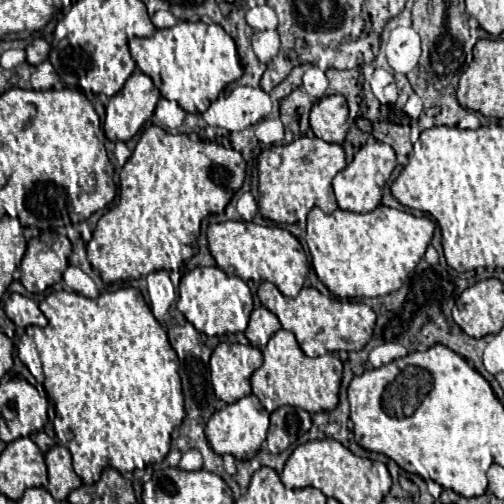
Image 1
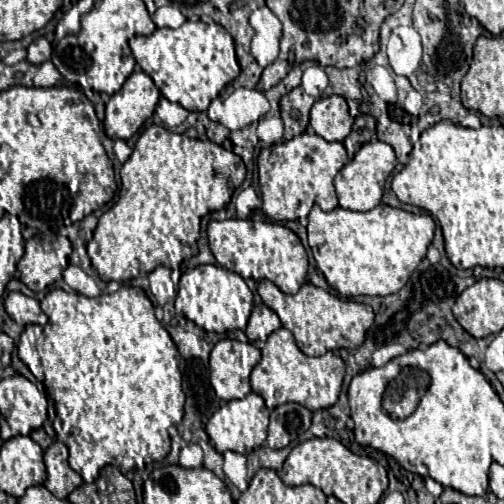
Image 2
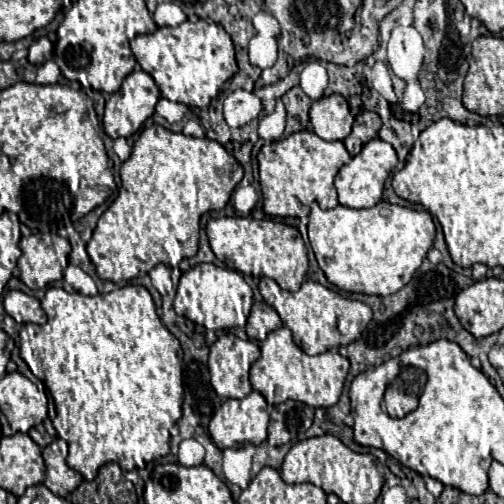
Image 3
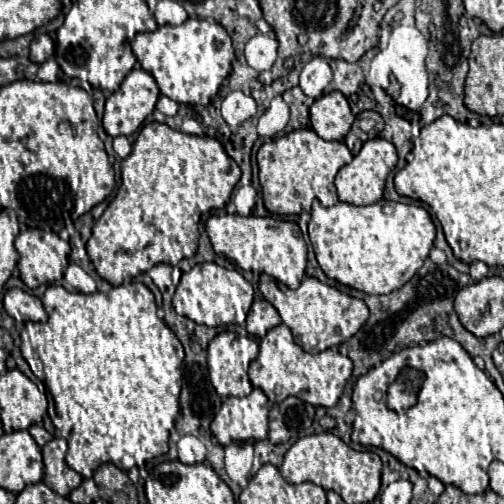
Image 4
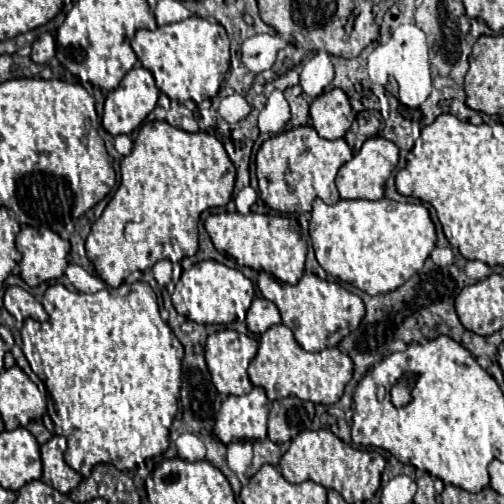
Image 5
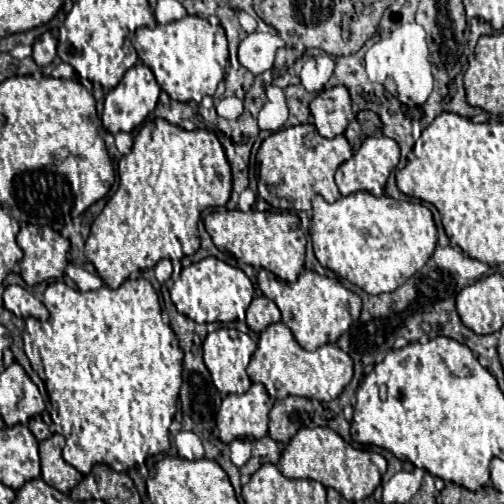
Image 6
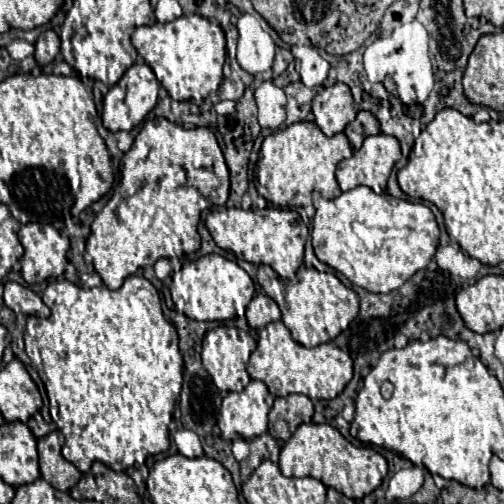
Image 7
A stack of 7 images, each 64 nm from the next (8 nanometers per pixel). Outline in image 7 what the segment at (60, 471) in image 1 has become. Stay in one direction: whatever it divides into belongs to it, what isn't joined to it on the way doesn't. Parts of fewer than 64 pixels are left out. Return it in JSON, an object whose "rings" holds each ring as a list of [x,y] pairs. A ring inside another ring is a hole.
{"rings":[[[54,430],[48,436],[38,440],[38,456],[40,456],[40,474],[52,484],[56,490],[68,492],[80,480],[82,472],[68,460],[64,460],[60,448],[64,444],[64,436]]]}

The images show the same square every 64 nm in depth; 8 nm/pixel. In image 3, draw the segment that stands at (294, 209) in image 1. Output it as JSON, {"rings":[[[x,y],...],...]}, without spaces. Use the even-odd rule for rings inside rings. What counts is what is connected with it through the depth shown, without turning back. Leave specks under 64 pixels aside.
{"rings":[[[300,130],[282,140],[264,144],[262,150],[258,152],[264,212],[268,216],[280,216],[280,218],[286,216],[304,218],[308,216],[312,202],[318,202],[320,208],[338,206],[334,176],[348,162],[350,154],[342,142],[322,140],[310,130]]]}

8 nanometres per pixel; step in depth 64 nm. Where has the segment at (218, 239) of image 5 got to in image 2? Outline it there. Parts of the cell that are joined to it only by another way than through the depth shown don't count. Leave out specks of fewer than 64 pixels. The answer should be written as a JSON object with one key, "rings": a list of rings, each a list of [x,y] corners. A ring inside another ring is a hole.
{"rings":[[[242,218],[212,220],[208,224],[210,250],[216,256],[218,264],[226,270],[240,274],[242,278],[254,280],[272,280],[282,292],[296,294],[306,282],[308,256],[300,238],[286,226],[276,222],[256,222]]]}

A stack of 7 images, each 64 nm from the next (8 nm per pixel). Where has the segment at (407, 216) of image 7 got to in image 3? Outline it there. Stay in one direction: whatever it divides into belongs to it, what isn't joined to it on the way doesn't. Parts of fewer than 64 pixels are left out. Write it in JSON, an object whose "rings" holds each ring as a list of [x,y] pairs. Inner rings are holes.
{"rings":[[[316,202],[310,210],[310,222],[308,222],[308,238],[312,244],[312,250],[316,254],[318,266],[326,274],[328,282],[338,286],[346,292],[360,292],[360,294],[378,294],[388,296],[398,292],[402,286],[410,282],[414,272],[420,268],[422,260],[426,258],[428,250],[432,248],[436,236],[436,228],[432,222],[432,216],[426,210],[414,210],[404,208],[390,202],[378,202],[372,208],[356,210],[338,204],[332,210],[322,210]]]}

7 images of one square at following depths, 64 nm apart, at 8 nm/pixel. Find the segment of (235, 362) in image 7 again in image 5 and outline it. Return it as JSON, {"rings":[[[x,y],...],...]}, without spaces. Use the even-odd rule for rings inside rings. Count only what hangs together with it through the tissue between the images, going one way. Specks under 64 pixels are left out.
{"rings":[[[218,330],[218,332],[208,336],[206,346],[204,346],[206,364],[208,364],[208,370],[212,374],[212,382],[220,394],[242,396],[242,394],[248,394],[252,390],[252,382],[250,382],[246,370],[248,370],[250,360],[256,356],[256,350],[258,350],[256,338],[240,334],[236,330]]]}

